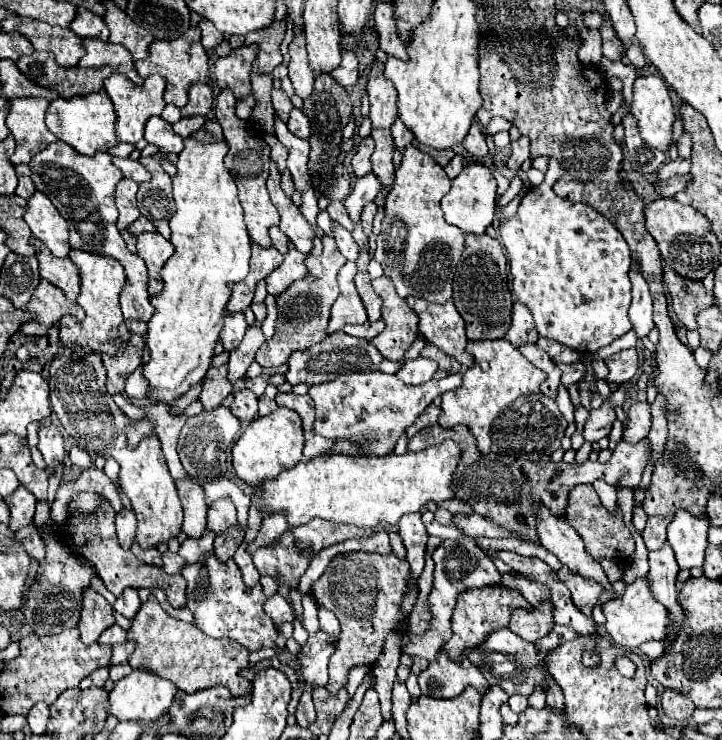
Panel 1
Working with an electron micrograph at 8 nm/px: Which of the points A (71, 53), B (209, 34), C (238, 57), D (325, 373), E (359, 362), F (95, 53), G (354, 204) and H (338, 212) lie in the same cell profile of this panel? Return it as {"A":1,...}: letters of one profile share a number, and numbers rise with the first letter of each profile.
{"A":1,"B":2,"C":3,"D":4,"E":4,"F":5,"G":6,"H":7}

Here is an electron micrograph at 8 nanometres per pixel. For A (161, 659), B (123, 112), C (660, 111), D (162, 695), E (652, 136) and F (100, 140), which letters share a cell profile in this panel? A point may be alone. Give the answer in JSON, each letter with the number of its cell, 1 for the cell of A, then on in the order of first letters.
{"A":1,"B":2,"C":3,"D":4,"E":3,"F":5}

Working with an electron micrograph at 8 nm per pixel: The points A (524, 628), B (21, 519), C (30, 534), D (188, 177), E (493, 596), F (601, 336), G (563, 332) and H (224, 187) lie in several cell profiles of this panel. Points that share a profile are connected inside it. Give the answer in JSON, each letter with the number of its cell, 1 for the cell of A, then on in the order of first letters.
{"A":1,"B":2,"C":3,"D":4,"E":5,"F":6,"G":6,"H":4}

